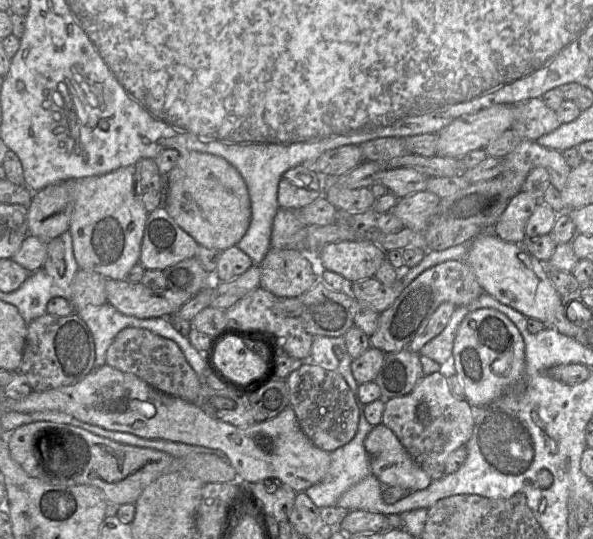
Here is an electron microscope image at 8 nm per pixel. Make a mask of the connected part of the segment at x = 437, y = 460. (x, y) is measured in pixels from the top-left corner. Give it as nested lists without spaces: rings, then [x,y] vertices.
[[[439,372],[424,376],[407,395],[385,400],[382,424],[392,430],[414,461],[435,481],[445,476],[445,461],[450,453],[469,441],[474,427],[473,406],[451,392],[447,378]]]

